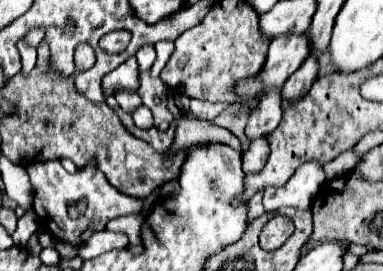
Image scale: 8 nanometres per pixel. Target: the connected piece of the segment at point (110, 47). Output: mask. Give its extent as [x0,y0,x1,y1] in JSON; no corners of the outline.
[99,29,131,53]

